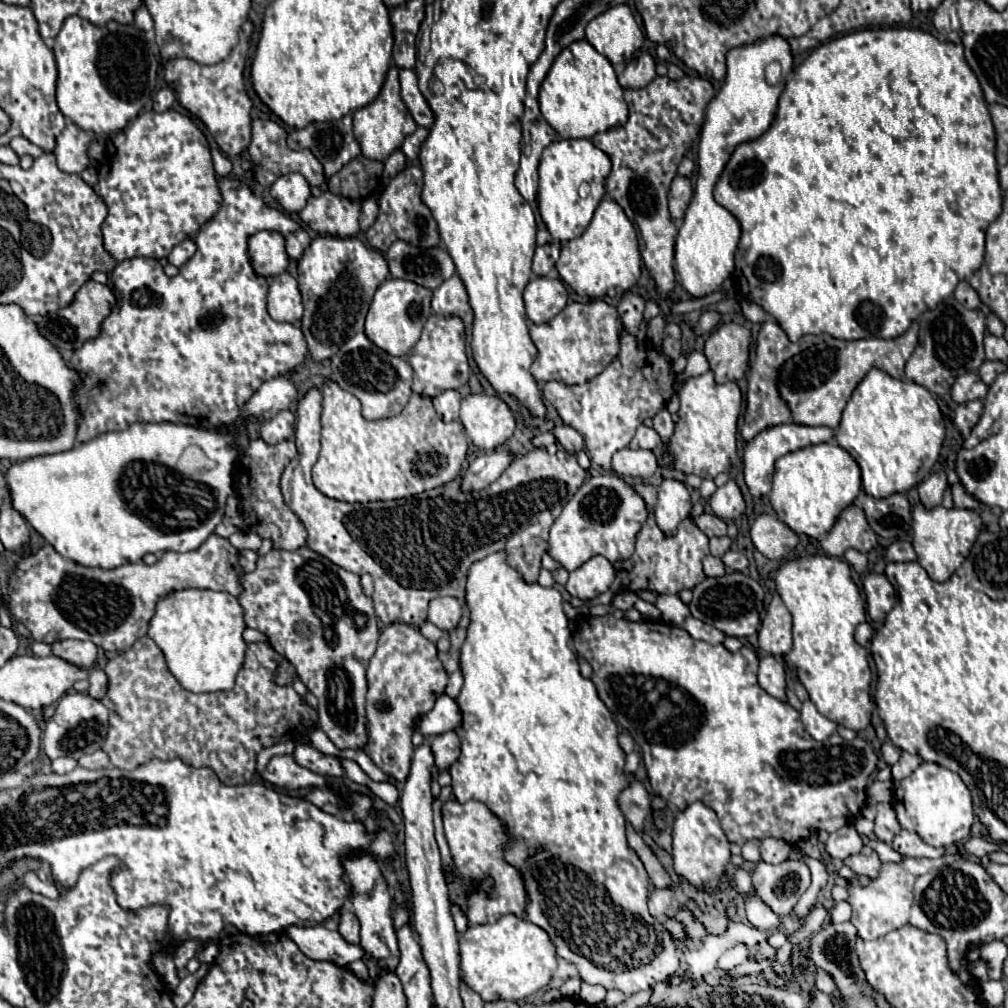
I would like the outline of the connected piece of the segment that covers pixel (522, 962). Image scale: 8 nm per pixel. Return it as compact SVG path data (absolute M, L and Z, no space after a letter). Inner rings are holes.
M513 914L499 918L495 924L469 926L459 934L461 980L475 990L485 1002L521 1000L545 988L557 968L557 956L547 932Z

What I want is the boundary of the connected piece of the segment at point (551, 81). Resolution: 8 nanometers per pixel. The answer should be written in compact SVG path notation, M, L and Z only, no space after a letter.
M587 40L569 44L553 62L539 92L541 114L561 138L591 138L627 122L627 102L611 62Z

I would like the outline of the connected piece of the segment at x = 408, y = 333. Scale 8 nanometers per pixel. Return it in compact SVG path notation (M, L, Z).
M387 278L375 292L365 318L365 334L381 350L393 356L405 356L417 342L423 324L431 314L431 292L415 282Z

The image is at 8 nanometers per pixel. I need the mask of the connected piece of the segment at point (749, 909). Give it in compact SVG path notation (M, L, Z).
M745 894L745 912L747 912L747 920L763 930L763 932L771 932L771 930L783 930L783 920L779 914L775 914L757 894Z

